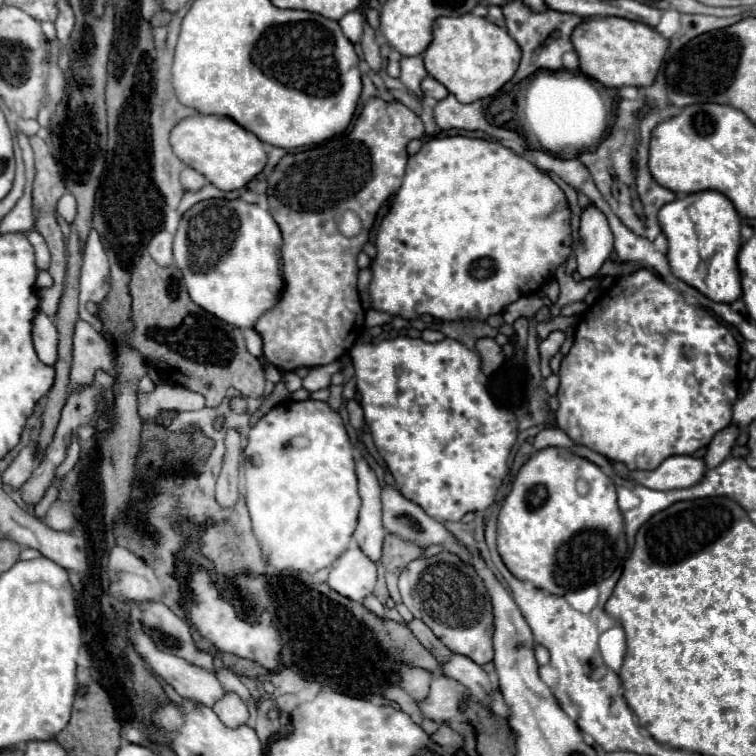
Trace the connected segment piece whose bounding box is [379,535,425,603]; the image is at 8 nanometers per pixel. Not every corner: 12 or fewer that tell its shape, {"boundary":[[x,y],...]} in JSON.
{"boundary":[[387,535],[381,565],[387,589],[401,603],[397,577],[425,553],[397,535]]}

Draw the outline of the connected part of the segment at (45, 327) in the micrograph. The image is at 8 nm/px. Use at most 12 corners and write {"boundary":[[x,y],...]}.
{"boundary":[[45,313],[33,319],[33,345],[45,365],[57,361],[57,329]]}

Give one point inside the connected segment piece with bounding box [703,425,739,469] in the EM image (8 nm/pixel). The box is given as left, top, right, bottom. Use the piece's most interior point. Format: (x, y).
(719, 449)

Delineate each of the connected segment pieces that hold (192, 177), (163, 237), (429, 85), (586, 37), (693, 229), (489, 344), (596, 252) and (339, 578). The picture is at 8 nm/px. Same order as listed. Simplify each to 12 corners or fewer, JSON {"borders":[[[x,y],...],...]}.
{"borders":[[[191,167],[181,171],[181,185],[199,191],[205,177]],[[153,235],[145,251],[159,263],[173,263],[173,235]],[[433,77],[421,81],[425,97],[445,99],[449,91]],[[607,17],[575,27],[579,69],[605,87],[653,85],[669,39]],[[719,191],[661,207],[675,277],[741,297],[741,219]],[[477,339],[481,371],[491,375],[503,363],[503,351],[493,339]],[[597,207],[581,213],[577,273],[593,277],[613,251],[609,221]],[[359,547],[333,563],[327,583],[363,601],[375,589],[377,563]]]}

